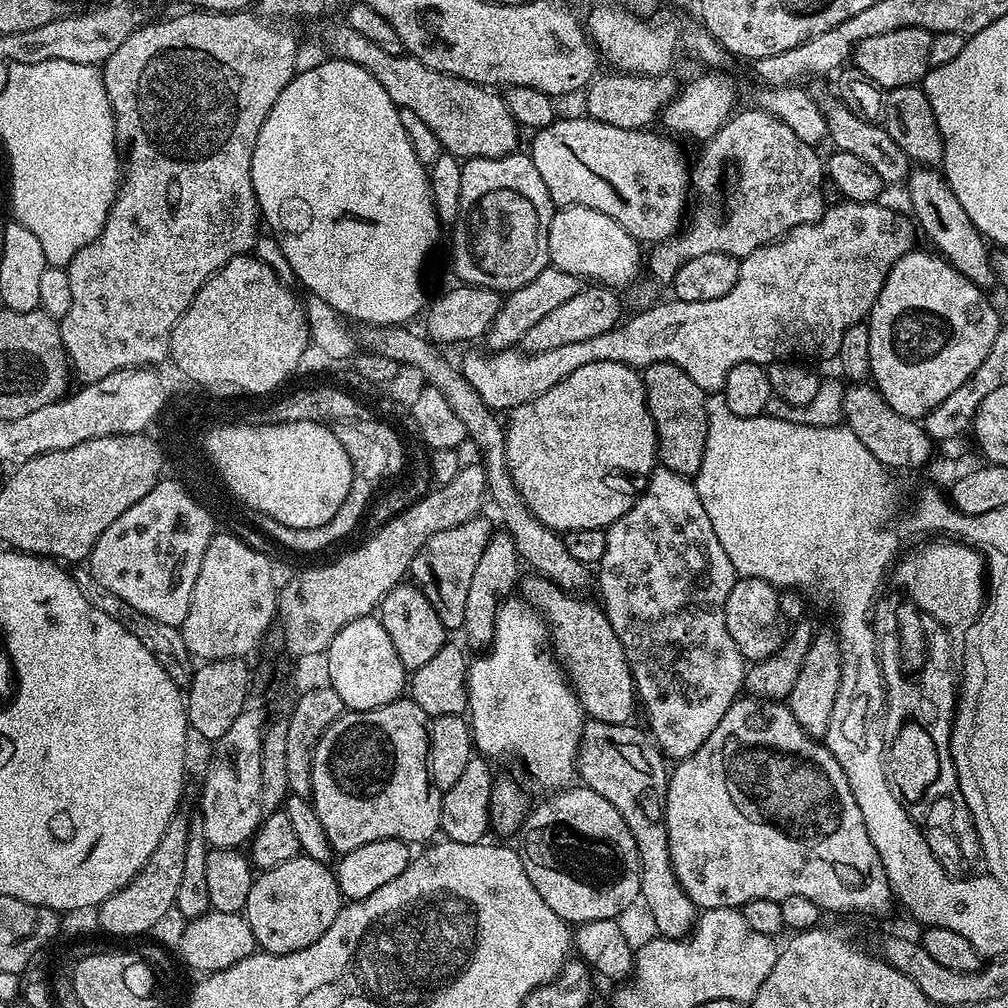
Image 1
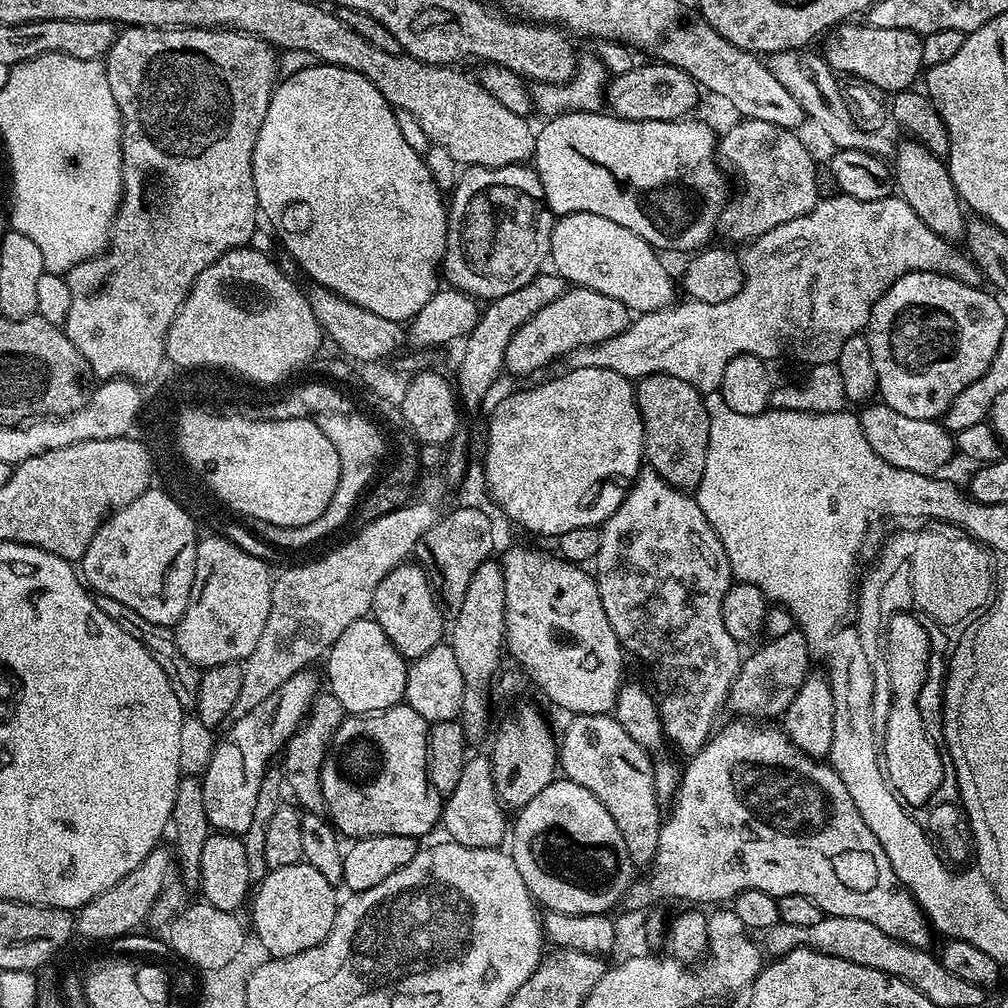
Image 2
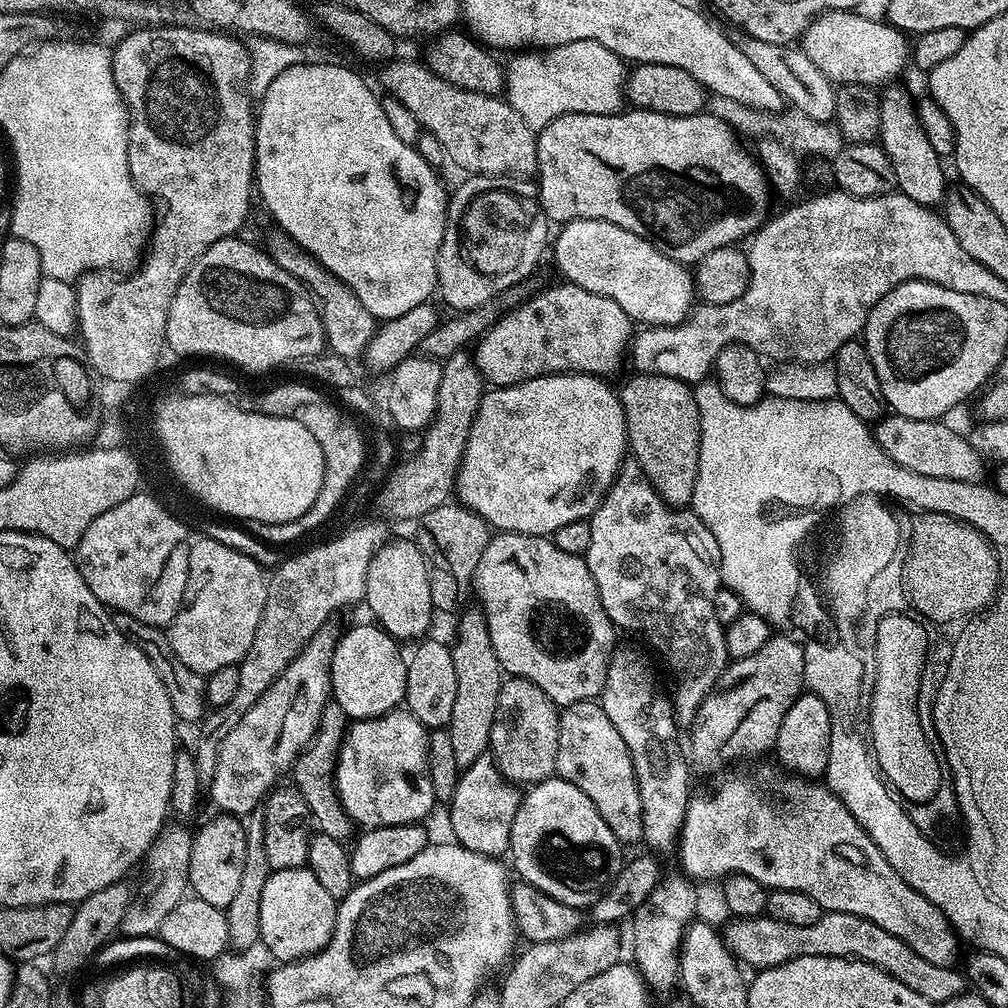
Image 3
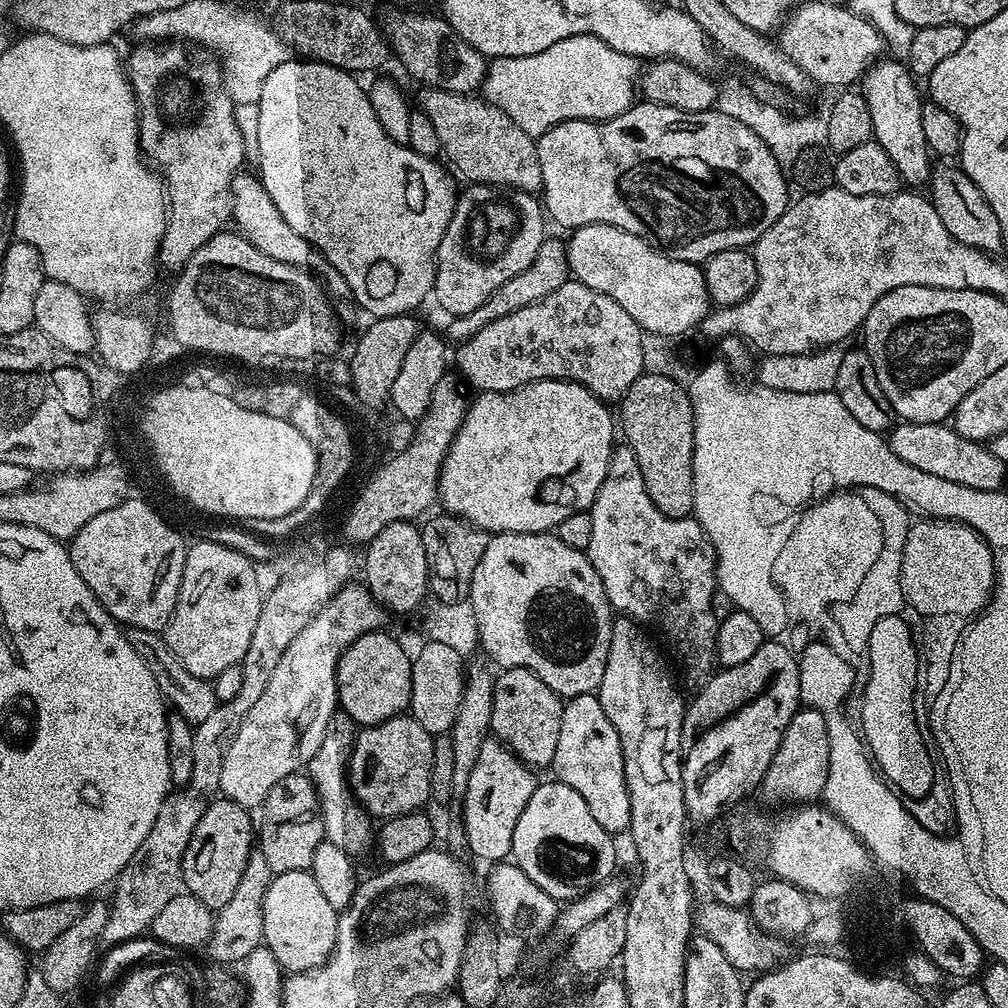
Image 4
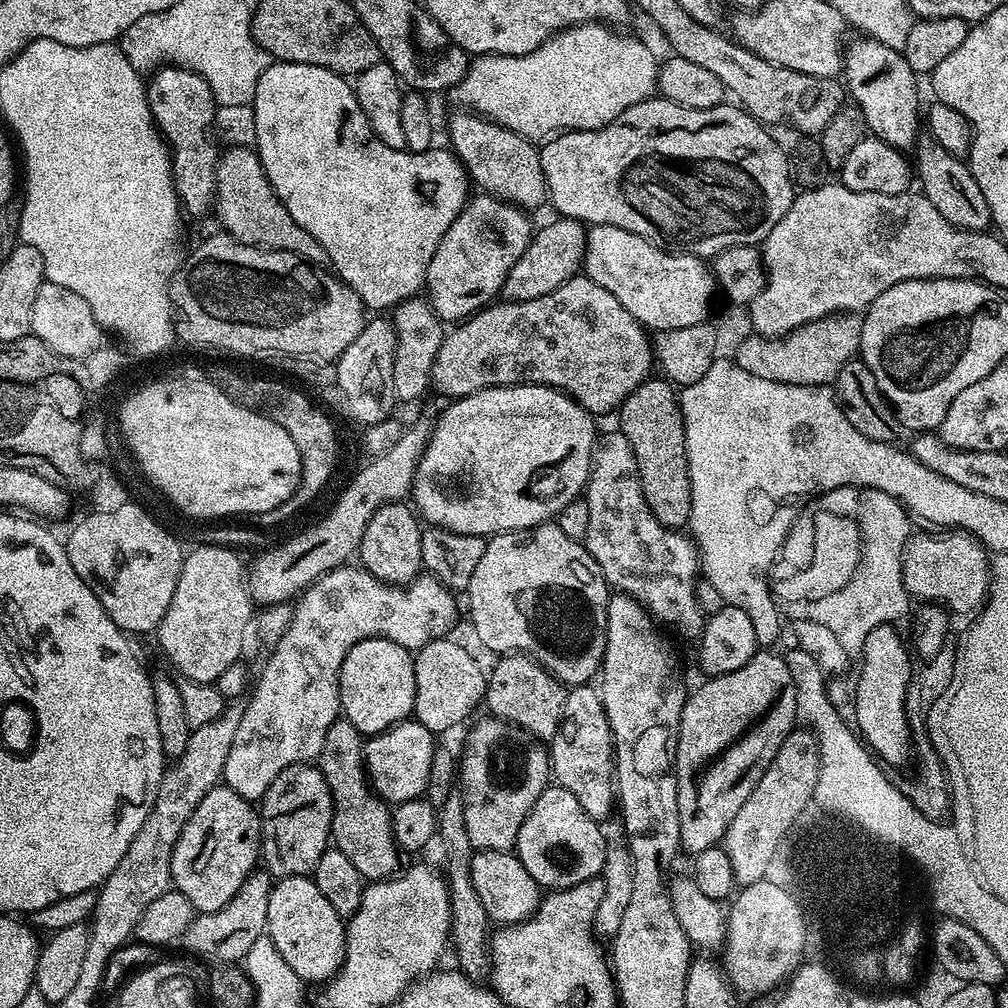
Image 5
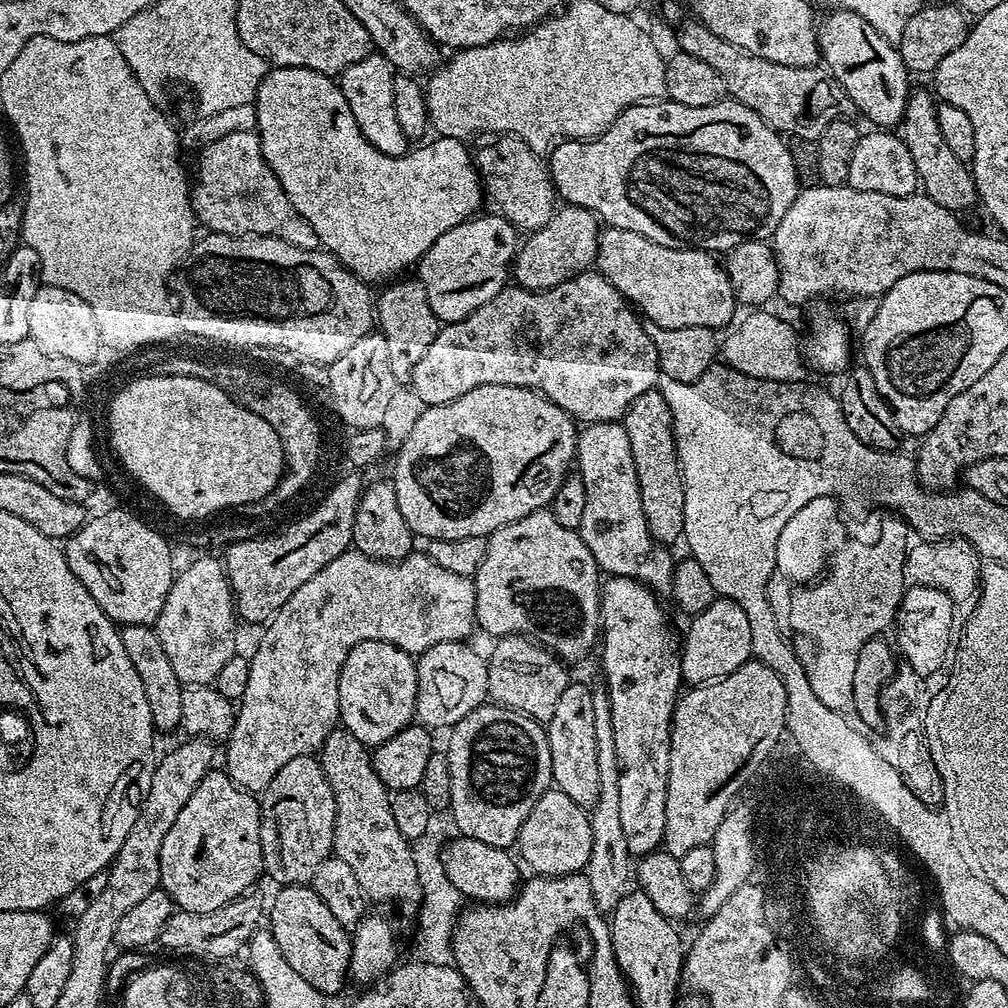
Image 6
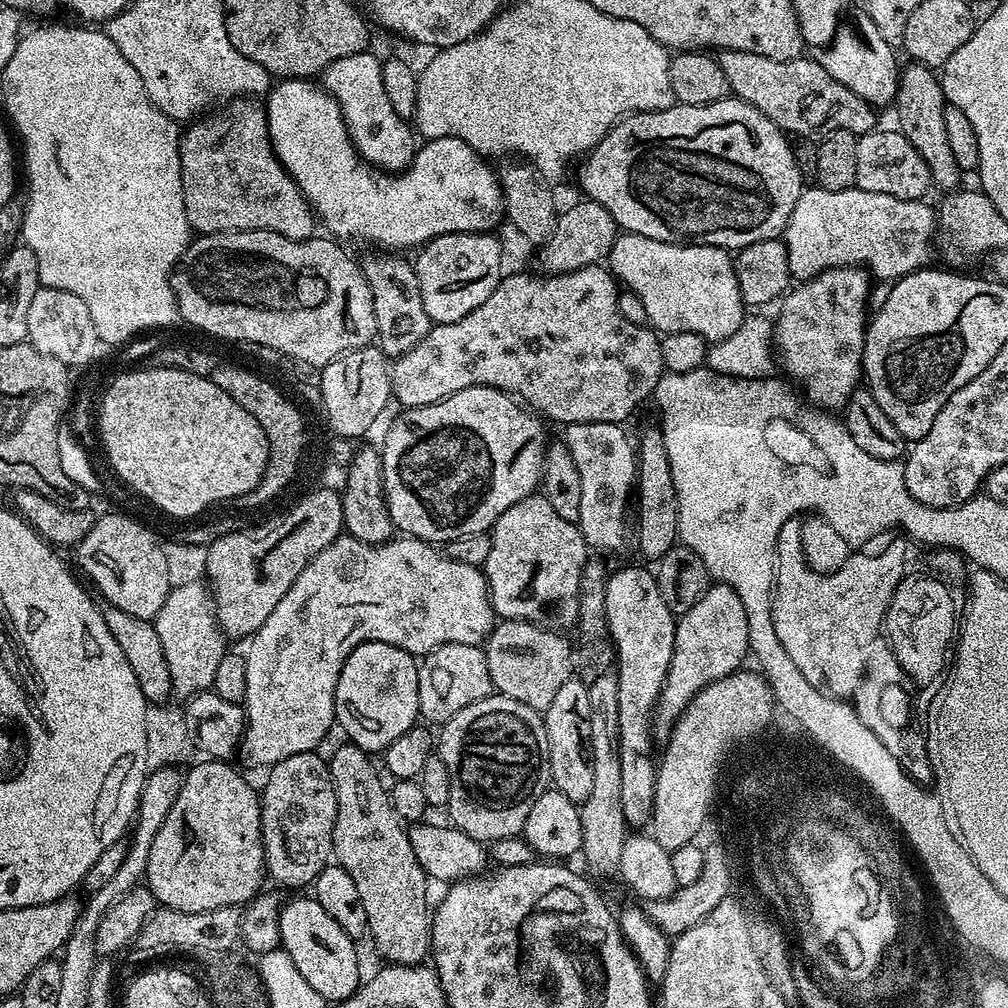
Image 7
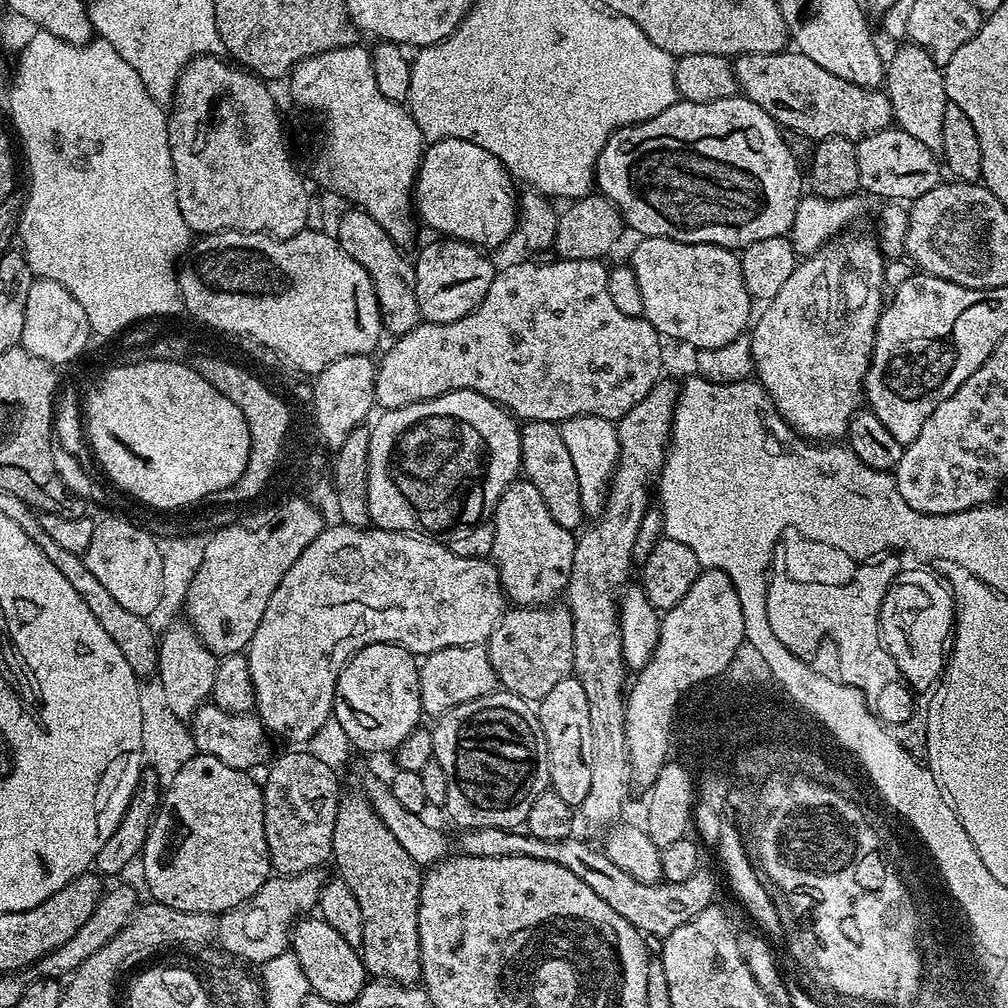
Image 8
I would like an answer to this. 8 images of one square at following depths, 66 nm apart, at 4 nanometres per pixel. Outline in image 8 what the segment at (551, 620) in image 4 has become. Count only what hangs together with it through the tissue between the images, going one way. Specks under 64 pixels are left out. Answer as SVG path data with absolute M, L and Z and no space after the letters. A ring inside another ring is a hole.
M518 478L506 486L491 521L494 526L491 559L500 571L505 597L516 606L551 605L555 601L552 599L568 587L577 537L550 518L542 494L538 494L538 489L527 478Z

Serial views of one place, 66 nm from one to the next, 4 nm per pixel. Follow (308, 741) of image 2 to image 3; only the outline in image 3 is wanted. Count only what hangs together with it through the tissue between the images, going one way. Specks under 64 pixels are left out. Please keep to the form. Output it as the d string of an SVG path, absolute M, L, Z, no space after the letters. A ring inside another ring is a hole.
M329 702L322 710L315 738L301 752L290 773L291 783L300 791L302 798L306 798L308 814L314 821L315 827L330 834L330 838L341 842L347 841L350 821L336 793L336 755L344 745L344 734L348 730L349 723L350 717L346 714L346 710L342 710L342 706L334 702Z

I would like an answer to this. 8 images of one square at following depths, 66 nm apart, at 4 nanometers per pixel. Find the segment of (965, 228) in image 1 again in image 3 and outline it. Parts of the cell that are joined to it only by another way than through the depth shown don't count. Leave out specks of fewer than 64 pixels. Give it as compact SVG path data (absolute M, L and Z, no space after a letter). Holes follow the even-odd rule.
M896 86L885 87L878 96L880 102L878 143L890 158L890 166L894 166L897 189L906 198L914 198L914 202L919 204L943 205L946 191L946 183L944 184L945 161L934 150L934 146L930 146L930 141L927 140L920 120L916 116L916 104L908 97L907 90L892 87Z

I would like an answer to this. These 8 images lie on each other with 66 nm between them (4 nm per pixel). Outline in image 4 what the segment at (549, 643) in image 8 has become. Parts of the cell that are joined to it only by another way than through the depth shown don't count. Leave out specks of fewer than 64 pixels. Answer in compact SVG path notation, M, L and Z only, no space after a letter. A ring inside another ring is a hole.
M506 668L495 677L491 735L533 770L547 769L558 747L565 701L538 674L525 668Z

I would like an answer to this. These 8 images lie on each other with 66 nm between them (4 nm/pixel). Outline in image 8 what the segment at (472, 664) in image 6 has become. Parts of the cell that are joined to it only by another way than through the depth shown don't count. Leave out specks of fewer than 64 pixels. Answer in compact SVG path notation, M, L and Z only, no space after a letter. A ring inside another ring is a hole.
M479 644L454 646L431 652L423 657L420 669L420 707L425 717L439 718L444 713L497 691L496 671L488 657L487 647Z

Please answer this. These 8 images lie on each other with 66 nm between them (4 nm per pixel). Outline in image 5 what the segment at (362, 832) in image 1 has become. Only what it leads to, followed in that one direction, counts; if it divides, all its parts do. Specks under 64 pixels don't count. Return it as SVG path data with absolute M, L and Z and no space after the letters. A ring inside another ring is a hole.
M414 718L403 720L376 736L367 737L364 745L364 770L368 773L368 782L373 792L381 800L395 806L421 799L427 793L430 762L438 747L437 741L432 740L435 740L434 733L426 730L426 726Z

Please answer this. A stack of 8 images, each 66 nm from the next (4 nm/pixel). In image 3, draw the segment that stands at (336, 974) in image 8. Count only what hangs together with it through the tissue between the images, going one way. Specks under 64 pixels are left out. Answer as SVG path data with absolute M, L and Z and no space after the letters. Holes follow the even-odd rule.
M311 868L275 870L262 890L259 943L276 962L313 956L330 942L336 925L337 907L338 901L318 883Z

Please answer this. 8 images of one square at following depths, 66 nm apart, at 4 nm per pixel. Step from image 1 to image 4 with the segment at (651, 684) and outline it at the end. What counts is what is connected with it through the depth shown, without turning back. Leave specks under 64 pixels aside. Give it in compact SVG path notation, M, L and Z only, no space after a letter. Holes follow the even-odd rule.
M627 446L612 449L612 461L606 478L592 503L590 515L594 531L586 550L588 560L598 570L609 604L619 615L635 620L653 633L661 632L676 651L688 680L700 686L713 675L717 667L716 630L718 621L712 609L712 595L718 590L716 583L716 551L702 526L691 516L667 517L650 500L638 466L634 450Z

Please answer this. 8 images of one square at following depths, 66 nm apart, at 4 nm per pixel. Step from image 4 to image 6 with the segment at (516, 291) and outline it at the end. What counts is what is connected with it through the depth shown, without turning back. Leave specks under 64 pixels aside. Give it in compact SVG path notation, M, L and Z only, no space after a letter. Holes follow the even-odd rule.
M573 204L557 207L550 222L531 233L525 244L523 241L519 245L510 269L515 283L526 290L541 292L566 282L578 272L589 271L596 263L601 231L601 221L590 210Z

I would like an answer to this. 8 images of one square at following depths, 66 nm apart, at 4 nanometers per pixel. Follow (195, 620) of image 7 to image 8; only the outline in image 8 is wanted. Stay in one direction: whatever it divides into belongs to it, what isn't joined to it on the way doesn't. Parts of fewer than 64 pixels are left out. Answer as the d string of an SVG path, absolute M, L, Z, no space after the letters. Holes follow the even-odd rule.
M187 622L169 624L158 643L160 653L156 671L160 686L166 692L167 705L178 719L191 721L193 714L211 697L218 657L196 637L195 630Z

